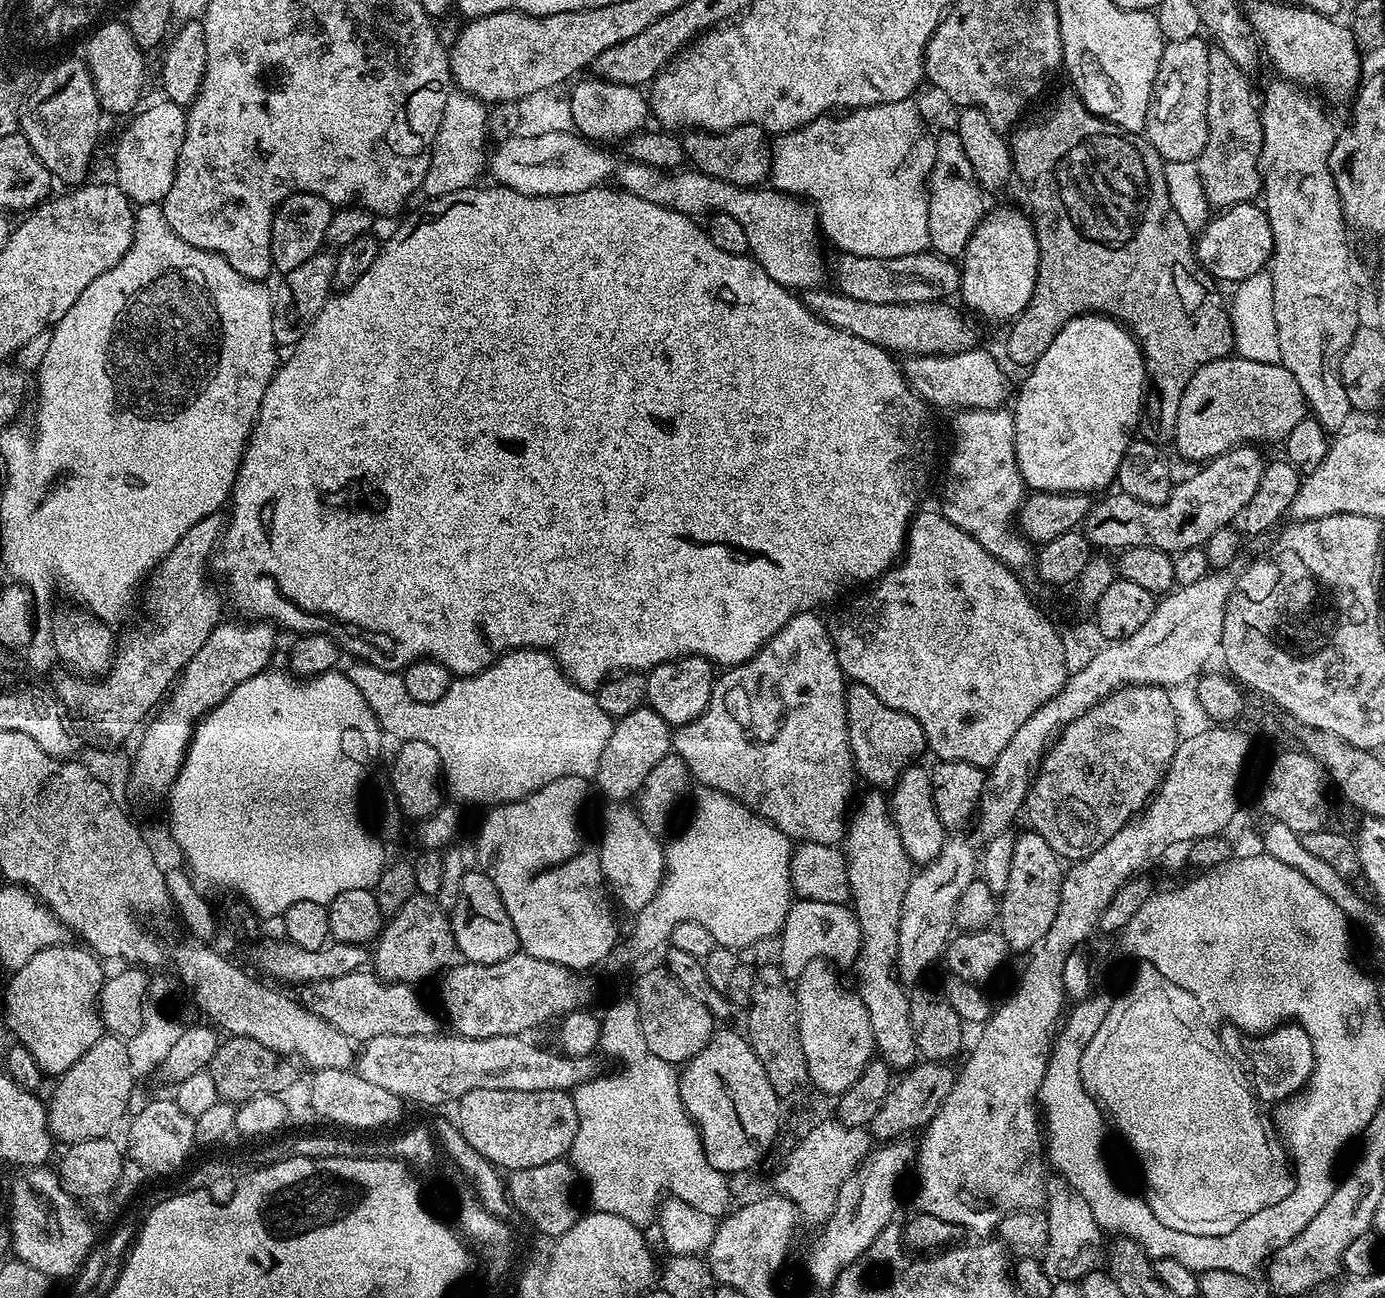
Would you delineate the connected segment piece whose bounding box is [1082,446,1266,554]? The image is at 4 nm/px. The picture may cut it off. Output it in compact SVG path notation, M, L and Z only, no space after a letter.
M1241 446L1232 448L1229 452L1223 452L1221 456L1213 456L1203 466L1197 467L1200 469L1189 480L1184 480L1181 484L1179 481L1173 487L1170 498L1166 498L1164 504L1147 504L1138 498L1130 498L1122 491L1117 491L1116 496L1108 496L1105 500L1098 501L1097 504L1095 501L1089 507L1088 515L1084 517L1082 532L1089 543L1100 550L1108 550L1104 548L1123 550L1146 546L1154 550L1175 554L1182 550L1201 547L1208 541L1210 534L1214 534L1214 530L1229 527L1235 521L1232 519L1235 516L1237 519L1248 507L1250 500L1254 498L1266 465L1266 457L1264 458L1263 454L1256 448L1259 447Z

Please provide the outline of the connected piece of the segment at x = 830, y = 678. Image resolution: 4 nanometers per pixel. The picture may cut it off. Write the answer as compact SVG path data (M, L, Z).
M815 611L800 612L794 618L790 618L777 630L764 647L759 648L744 664L737 664L715 677L710 702L706 710L694 722L679 725L672 733L671 751L681 756L683 762L691 772L691 779L704 788L713 788L724 792L746 805L750 811L769 820L782 834L786 834L793 842L808 841L810 843L824 843L839 845L846 836L846 817L850 812L852 796L852 776L854 780L854 765L852 751L848 745L848 723L846 722L846 677L843 670L838 666L836 651L832 645L830 628L816 617Z

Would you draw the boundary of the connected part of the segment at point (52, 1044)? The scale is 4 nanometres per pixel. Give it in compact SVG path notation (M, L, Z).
M61 942L53 948L38 950L26 962L26 966L11 973L12 981L4 992L4 1016L8 1019L8 1028L13 1032L15 1043L26 1046L34 1054L41 1073L59 1077L61 1072L70 1070L94 1042L98 1042L105 1031L104 1022L100 1019L100 991L106 979L106 971L101 957L87 947L75 948L72 944Z

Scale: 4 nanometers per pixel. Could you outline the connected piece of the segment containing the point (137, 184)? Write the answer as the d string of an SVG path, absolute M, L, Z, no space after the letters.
M164 98L161 101L161 104L150 105L145 112L137 111L131 117L133 120L125 126L124 133L116 144L114 182L136 206L160 204L166 198L176 177L178 154L182 150L186 134L186 112L172 100Z

